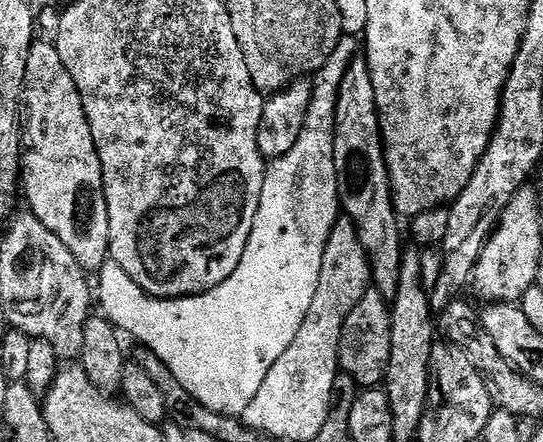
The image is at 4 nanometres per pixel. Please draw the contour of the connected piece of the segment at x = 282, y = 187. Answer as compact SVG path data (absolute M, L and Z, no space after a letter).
M345 35L338 47L334 47L334 55L326 59L326 67L314 74L312 98L302 135L298 135L298 143L294 143L286 155L275 158L265 168L262 199L258 203L258 215L254 215L254 227L250 231L246 251L242 251L242 263L238 263L238 271L234 271L226 283L196 297L151 297L111 259L105 261L98 271L98 305L104 308L101 309L103 316L121 334L129 333L134 340L140 341L136 343L154 351L154 355L170 367L174 379L178 379L178 383L182 383L182 387L186 387L198 403L210 407L210 411L231 417L244 414L254 395L258 395L258 387L266 383L270 367L274 367L274 363L282 359L282 351L294 343L294 335L298 335L298 327L302 327L302 319L306 319L310 311L314 291L318 291L318 275L322 275L322 255L326 251L330 231L342 216L338 179L334 171L334 123L342 75L346 75L346 67L350 67L357 55L357 38Z

